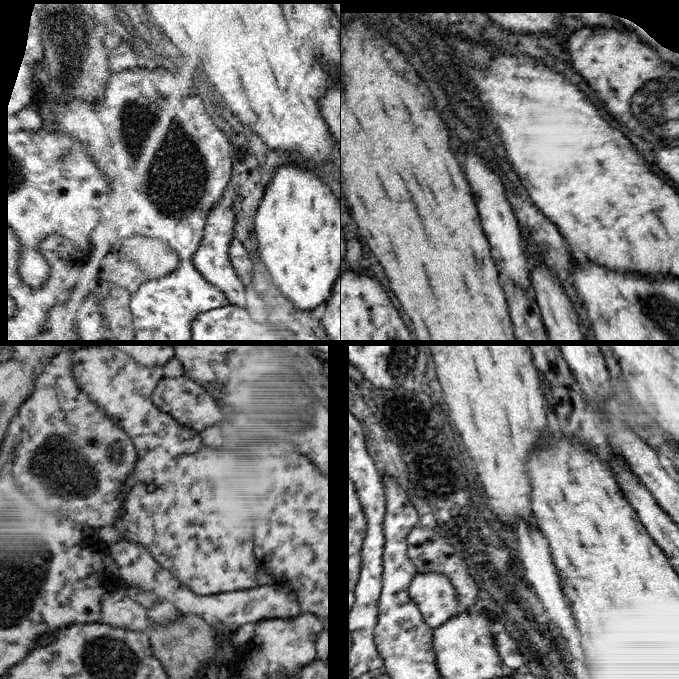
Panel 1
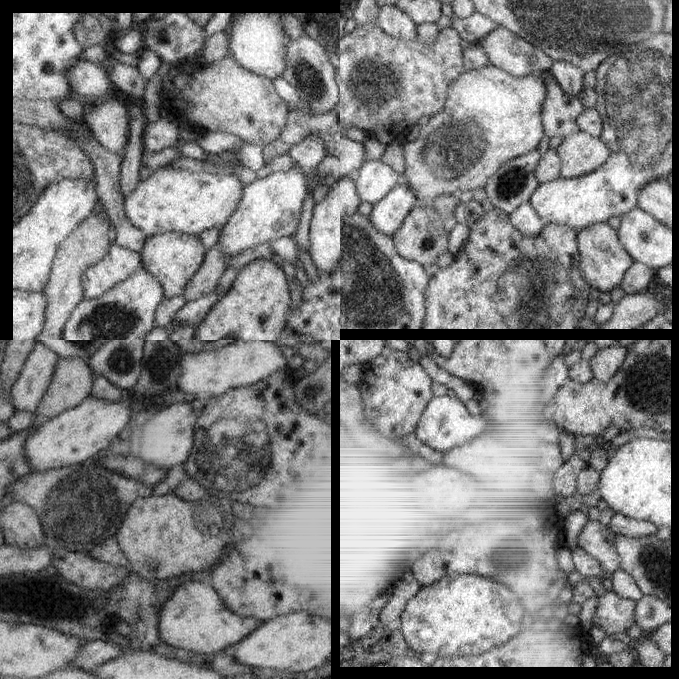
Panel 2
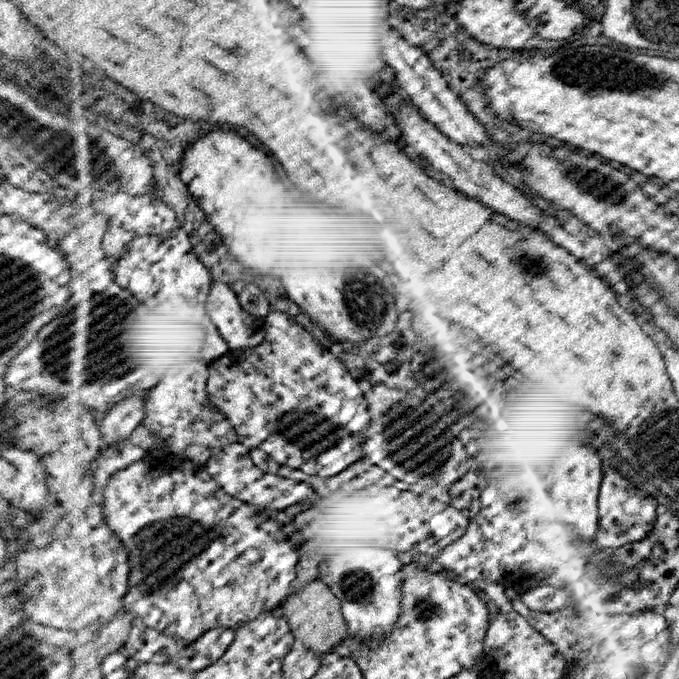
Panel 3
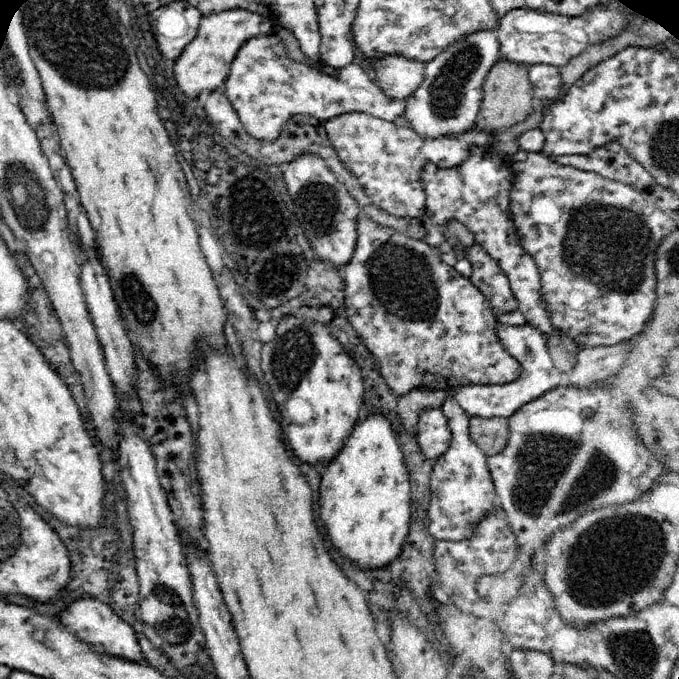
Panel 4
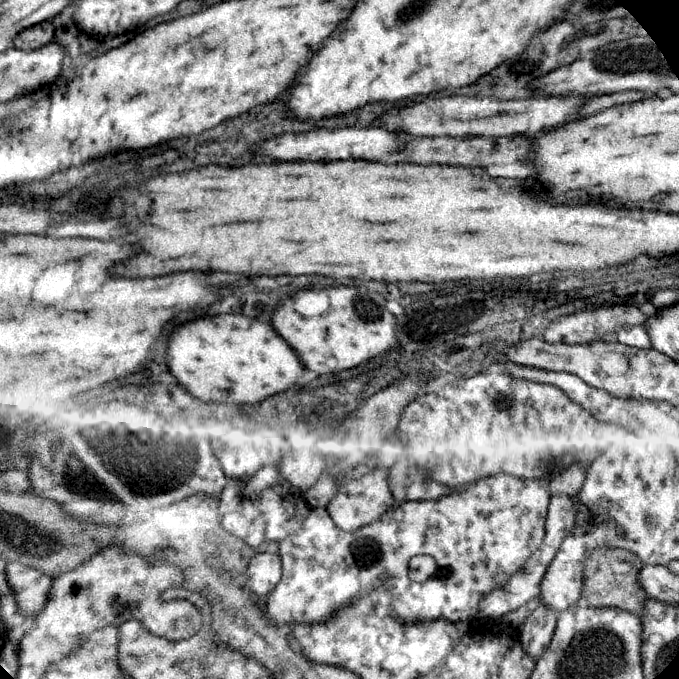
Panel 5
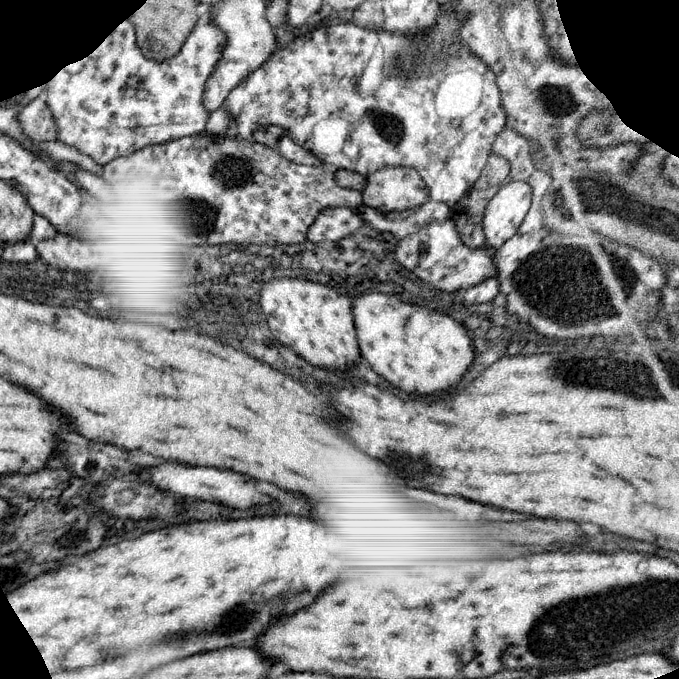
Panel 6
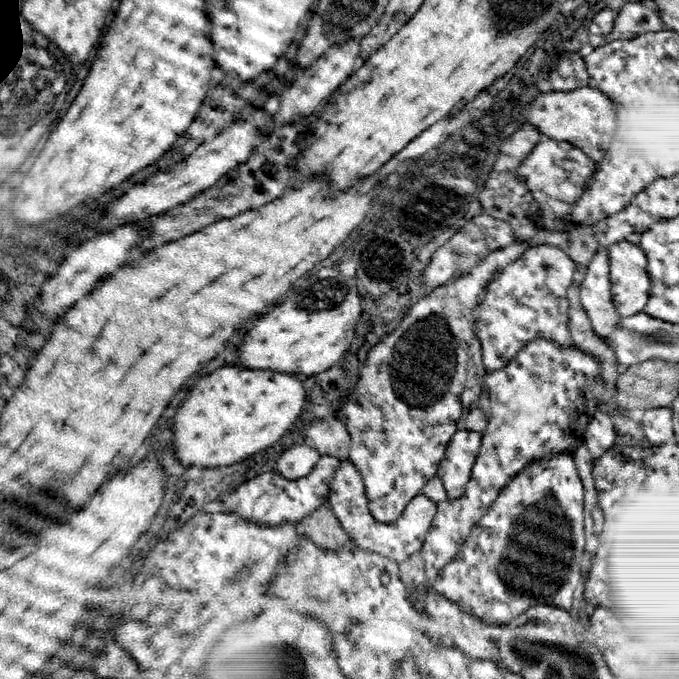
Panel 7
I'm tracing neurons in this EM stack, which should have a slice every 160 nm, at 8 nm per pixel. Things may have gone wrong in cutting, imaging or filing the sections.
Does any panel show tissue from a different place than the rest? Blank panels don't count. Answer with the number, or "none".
2

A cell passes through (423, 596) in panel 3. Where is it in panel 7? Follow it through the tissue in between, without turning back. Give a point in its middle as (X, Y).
(670, 242)

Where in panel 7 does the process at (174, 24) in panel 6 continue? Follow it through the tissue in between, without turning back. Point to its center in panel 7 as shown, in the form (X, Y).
(651, 382)

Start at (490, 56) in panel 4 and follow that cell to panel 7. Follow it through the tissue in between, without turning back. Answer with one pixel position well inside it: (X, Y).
(640, 336)

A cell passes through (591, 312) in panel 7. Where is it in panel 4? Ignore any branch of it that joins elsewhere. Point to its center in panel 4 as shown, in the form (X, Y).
(264, 86)

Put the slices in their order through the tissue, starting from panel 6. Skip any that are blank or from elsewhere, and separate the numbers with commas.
6, 5, 1, 7, 4, 3

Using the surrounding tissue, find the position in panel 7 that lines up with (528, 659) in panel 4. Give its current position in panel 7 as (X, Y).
(113, 654)

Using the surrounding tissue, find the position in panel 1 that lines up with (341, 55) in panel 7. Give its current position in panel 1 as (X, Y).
(637, 457)

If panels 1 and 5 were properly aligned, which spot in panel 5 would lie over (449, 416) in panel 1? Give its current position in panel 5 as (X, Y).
(423, 276)

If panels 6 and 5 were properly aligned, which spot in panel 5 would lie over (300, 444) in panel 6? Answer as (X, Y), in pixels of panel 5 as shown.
(327, 216)

